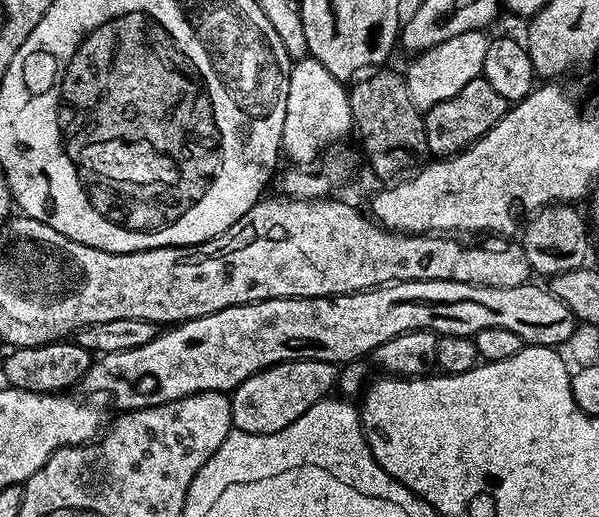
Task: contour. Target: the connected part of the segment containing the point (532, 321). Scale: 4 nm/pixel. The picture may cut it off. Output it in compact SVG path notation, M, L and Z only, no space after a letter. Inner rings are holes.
M453 280L393 282L389 286L376 286L373 290L359 290L356 294L335 294L332 298L270 298L269 300L261 300L260 302L250 302L249 304L241 304L240 306L221 308L217 312L206 314L200 318L190 318L187 322L181 322L172 325L170 328L164 329L155 339L140 347L98 355L98 357L92 361L89 372L85 372L85 376L81 383L81 390L84 390L87 394L92 394L92 396L87 395L92 399L111 398L112 404L117 408L116 411L126 412L128 410L140 410L146 406L165 404L173 400L181 400L185 396L196 394L197 392L232 392L235 391L247 377L251 377L255 373L281 362L307 360L329 361L336 364L354 362L362 359L364 357L362 354L367 354L370 350L371 353L378 351L381 344L385 344L391 338L401 336L410 330L431 330L433 333L440 336L465 336L466 338L470 338L485 328L509 328L509 332L517 332L517 336L521 336L521 340L528 347L559 348L562 342L567 342L574 336L575 326L577 327L575 313L565 304L561 304L561 300L557 300L557 296L553 296L550 289L543 287L542 290L541 287L534 286L534 284L518 286L517 288L489 288L488 286L478 286L477 284L461 284Z

